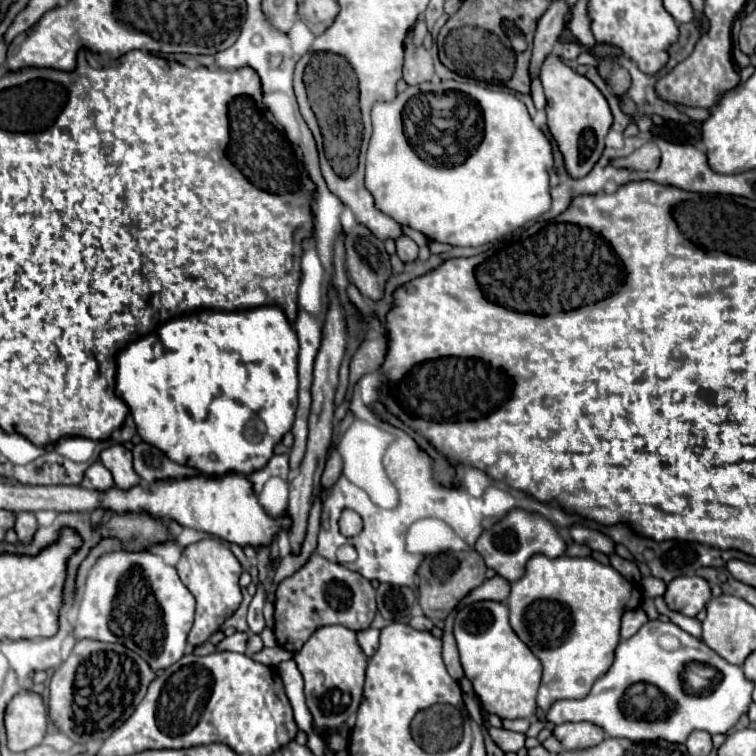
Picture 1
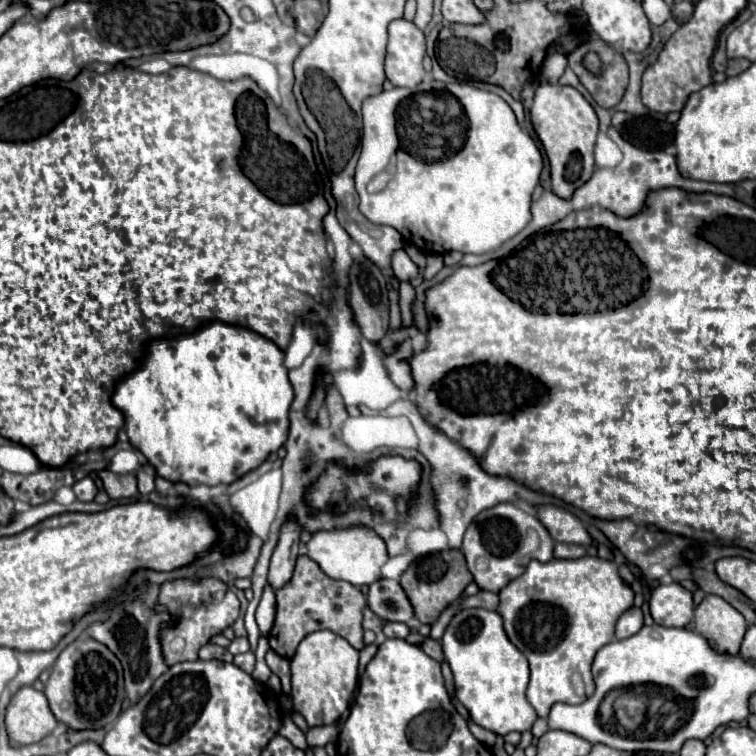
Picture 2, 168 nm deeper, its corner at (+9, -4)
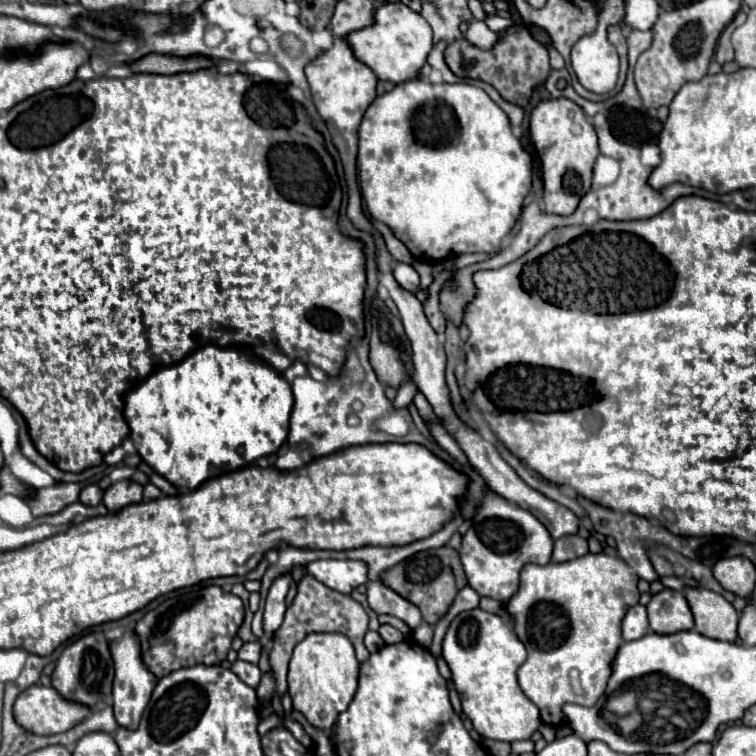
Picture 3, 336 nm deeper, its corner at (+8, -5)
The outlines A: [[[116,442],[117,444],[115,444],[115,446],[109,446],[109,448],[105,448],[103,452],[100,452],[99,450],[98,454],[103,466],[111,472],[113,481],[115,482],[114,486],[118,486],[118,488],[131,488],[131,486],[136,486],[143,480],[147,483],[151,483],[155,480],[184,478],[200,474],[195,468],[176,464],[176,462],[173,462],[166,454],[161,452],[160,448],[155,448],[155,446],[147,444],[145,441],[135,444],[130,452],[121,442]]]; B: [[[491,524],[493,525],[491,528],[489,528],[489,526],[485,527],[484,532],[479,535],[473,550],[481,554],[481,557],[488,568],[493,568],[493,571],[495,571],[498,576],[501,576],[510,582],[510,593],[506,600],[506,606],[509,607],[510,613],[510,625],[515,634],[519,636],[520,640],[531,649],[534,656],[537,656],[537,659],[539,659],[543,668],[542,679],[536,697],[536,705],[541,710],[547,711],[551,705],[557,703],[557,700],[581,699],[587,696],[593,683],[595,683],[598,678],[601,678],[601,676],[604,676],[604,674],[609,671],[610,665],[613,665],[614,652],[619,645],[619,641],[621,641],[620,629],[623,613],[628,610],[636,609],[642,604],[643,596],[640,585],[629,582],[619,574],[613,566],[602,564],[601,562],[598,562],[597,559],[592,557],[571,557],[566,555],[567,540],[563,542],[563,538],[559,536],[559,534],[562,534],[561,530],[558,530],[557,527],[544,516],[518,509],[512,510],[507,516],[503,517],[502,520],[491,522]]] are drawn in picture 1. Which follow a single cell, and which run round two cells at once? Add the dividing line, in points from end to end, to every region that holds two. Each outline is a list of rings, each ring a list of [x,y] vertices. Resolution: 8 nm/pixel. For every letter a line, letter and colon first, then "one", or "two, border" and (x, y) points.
A: two, border (132, 451), (132, 467), (141, 480)
B: two, border (565, 555), (548, 557), (542, 553), (535, 553), (525, 563), (522, 575), (510, 583)

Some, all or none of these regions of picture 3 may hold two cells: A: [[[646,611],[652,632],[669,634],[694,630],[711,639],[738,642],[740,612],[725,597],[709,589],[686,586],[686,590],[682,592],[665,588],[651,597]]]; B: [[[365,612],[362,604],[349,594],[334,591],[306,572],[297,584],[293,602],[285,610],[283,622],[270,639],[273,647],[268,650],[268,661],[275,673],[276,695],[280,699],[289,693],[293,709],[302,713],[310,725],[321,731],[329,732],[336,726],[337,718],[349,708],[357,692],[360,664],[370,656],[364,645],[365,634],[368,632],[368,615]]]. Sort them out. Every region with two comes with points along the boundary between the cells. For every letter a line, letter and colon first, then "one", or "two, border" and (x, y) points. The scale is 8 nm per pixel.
A: two, border (685, 591), (685, 598), (692, 614), (694, 629)
B: two, border (360, 663), (344, 634), (310, 632), (294, 647), (290, 656), (287, 670), (288, 692)

